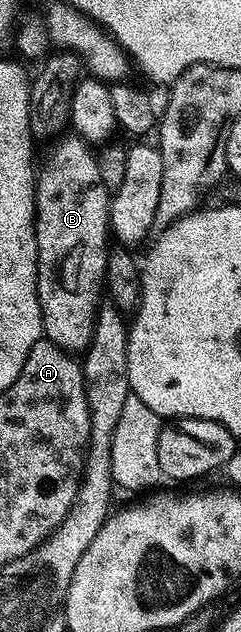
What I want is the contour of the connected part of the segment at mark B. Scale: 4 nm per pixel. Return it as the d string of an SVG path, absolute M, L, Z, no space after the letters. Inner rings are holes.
M75 135L68 136L49 155L44 170L41 168L36 178L36 286L42 307L44 337L53 341L58 348L80 355L92 341L96 314L102 305L100 297L102 301L106 255L110 244L110 190L98 175L96 153L88 150L91 149L89 142Z

